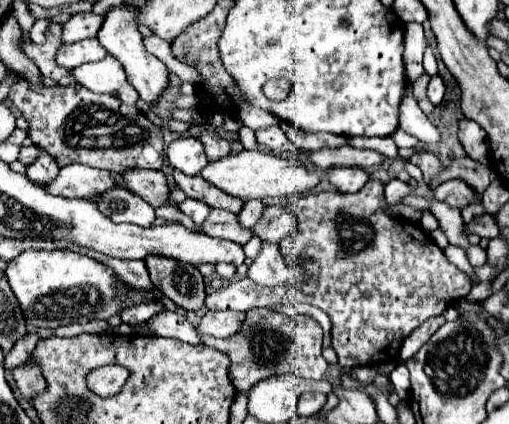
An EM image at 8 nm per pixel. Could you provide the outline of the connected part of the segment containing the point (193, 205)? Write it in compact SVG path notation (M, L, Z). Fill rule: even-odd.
M185 198L179 204L179 208L183 210L183 214L187 214L195 222L195 226L201 226L205 222L205 218L209 216L209 210L211 210L207 204L201 204L199 200L191 200L191 198Z

